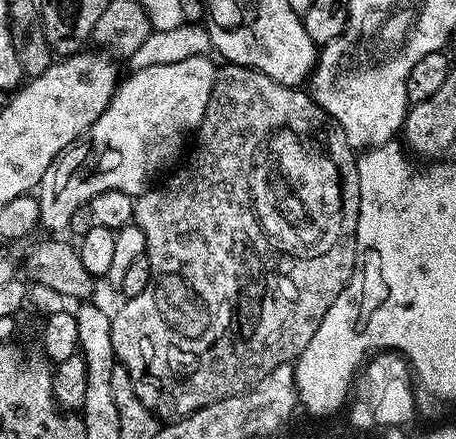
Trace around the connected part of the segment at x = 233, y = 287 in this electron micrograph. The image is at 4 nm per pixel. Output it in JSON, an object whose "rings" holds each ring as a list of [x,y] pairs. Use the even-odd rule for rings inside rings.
{"rings":[[[222,64],[215,87],[211,91],[211,99],[207,103],[205,118],[202,119],[200,127],[195,130],[197,146],[194,147],[189,162],[166,185],[161,185],[158,189],[156,187],[146,189],[133,202],[133,221],[139,227],[139,231],[143,231],[144,257],[151,263],[151,283],[143,290],[143,295],[128,298],[124,302],[125,306],[117,314],[115,312],[112,314],[109,322],[111,343],[114,358],[119,362],[120,368],[128,371],[129,378],[133,381],[135,395],[139,397],[143,407],[151,410],[162,422],[177,421],[180,417],[191,415],[211,403],[219,403],[219,399],[245,393],[255,388],[267,375],[271,375],[275,367],[296,362],[307,347],[307,343],[311,343],[315,331],[319,331],[319,323],[323,323],[323,315],[327,315],[331,303],[339,299],[339,295],[351,279],[353,269],[357,265],[357,231],[351,231],[351,229],[357,229],[357,227],[351,227],[351,223],[354,223],[351,211],[347,211],[347,215],[343,217],[341,215],[343,211],[335,211],[337,207],[331,207],[331,203],[329,207],[321,207],[323,203],[319,199],[319,193],[315,193],[315,189],[325,189],[325,191],[337,189],[337,185],[333,183],[333,177],[329,177],[329,183],[325,183],[323,187],[321,185],[311,187],[313,179],[307,177],[309,171],[303,169],[305,163],[313,163],[313,161],[307,157],[305,147],[297,139],[295,131],[305,131],[309,117],[317,117],[315,119],[317,125],[327,124],[325,114],[321,112],[318,105],[314,105],[312,97],[304,88],[275,83],[275,79],[242,65]],[[283,187],[293,187],[295,193],[301,195],[301,199],[307,203],[311,211],[311,223],[307,227],[297,229],[295,225],[291,225],[291,221],[287,221],[287,211],[283,207],[283,191],[285,191]]]}

